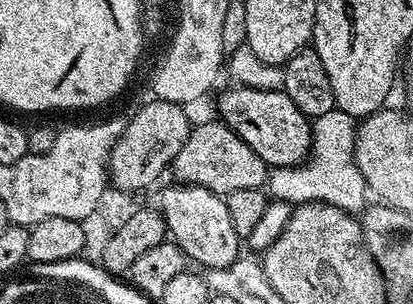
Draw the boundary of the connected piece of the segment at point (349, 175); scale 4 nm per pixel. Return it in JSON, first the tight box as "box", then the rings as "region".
{"box":[267,107,368,213],"region":[[[334,107],[331,112],[313,119],[311,125],[310,155],[301,167],[275,167],[267,175],[267,191],[275,200],[291,206],[308,202],[322,202],[338,210],[361,213],[367,205],[368,187],[355,164],[355,136],[357,119]]]}

